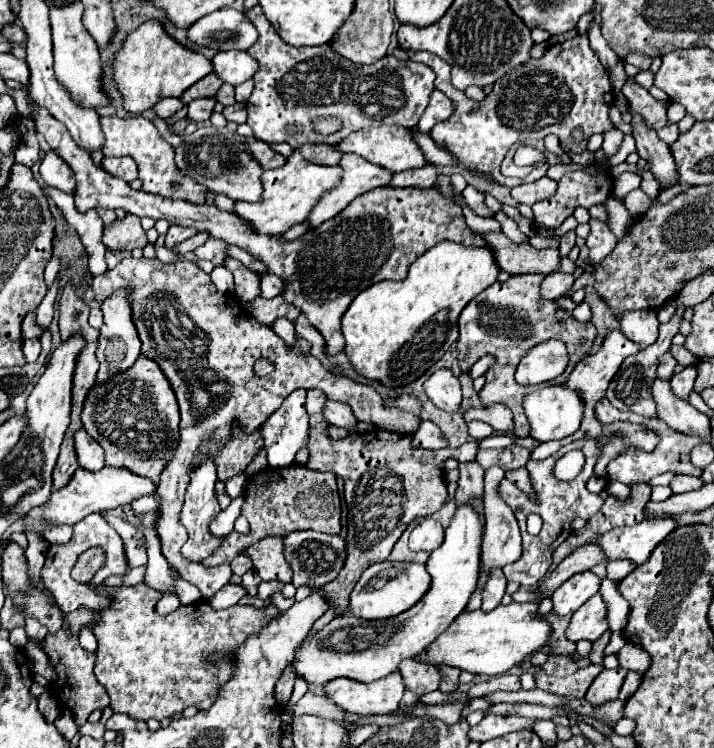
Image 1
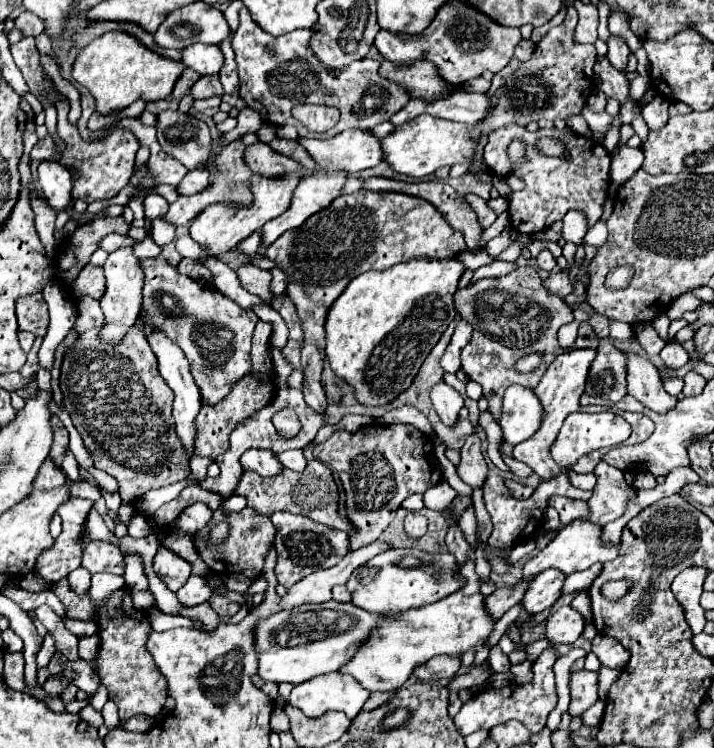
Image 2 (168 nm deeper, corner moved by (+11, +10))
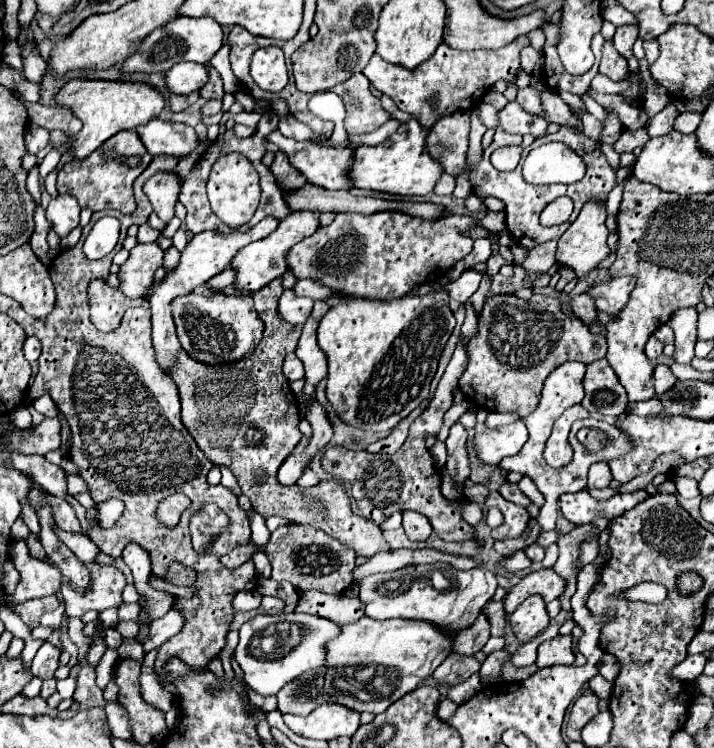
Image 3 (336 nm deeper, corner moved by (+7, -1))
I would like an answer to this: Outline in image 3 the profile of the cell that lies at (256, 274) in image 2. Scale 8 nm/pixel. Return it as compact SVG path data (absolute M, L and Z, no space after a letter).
M285 290L279 300L281 318L285 318L289 324L295 324L295 326L303 326L305 320L309 318L311 310L313 310L313 300L299 298L299 296L295 296L293 290Z

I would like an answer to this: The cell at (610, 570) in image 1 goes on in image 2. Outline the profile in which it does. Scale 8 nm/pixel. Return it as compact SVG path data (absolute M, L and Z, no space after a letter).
M595 563L595 565L591 565L591 567L585 569L585 571L579 571L579 573L569 575L569 579L565 581L565 593L589 589L591 583L593 583L593 579L601 573L601 569L603 569L603 563Z

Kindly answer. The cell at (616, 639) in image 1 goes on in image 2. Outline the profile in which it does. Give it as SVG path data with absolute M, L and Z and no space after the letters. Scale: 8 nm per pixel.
M573 648L569 653L563 655L554 664L555 684L558 693L558 702L555 709L547 719L547 727L551 731L557 729L561 716L568 711L570 705L570 669L575 660L585 657L587 653L582 648Z

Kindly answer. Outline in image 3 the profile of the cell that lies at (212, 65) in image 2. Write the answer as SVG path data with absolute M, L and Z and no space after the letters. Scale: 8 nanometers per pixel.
M179 62L165 72L165 86L171 94L191 94L205 84L205 66Z

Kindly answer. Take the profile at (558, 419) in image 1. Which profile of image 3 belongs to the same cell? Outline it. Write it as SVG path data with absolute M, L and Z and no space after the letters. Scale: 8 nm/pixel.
M523 420L501 428L487 428L485 424L475 426L473 448L477 458L485 464L499 464L507 456L515 456L527 440L527 428Z

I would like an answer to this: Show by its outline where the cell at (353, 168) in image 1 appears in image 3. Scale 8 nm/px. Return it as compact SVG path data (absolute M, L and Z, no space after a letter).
M293 212L285 220L281 220L277 230L273 234L265 236L265 240L257 240L257 242L241 248L241 252L237 252L237 256L229 264L229 268L235 270L233 288L247 292L247 294L253 294L259 288L263 288L265 284L269 284L271 280L275 280L277 276L285 274L287 272L287 252L297 242L311 236L317 228L319 228L319 212Z

